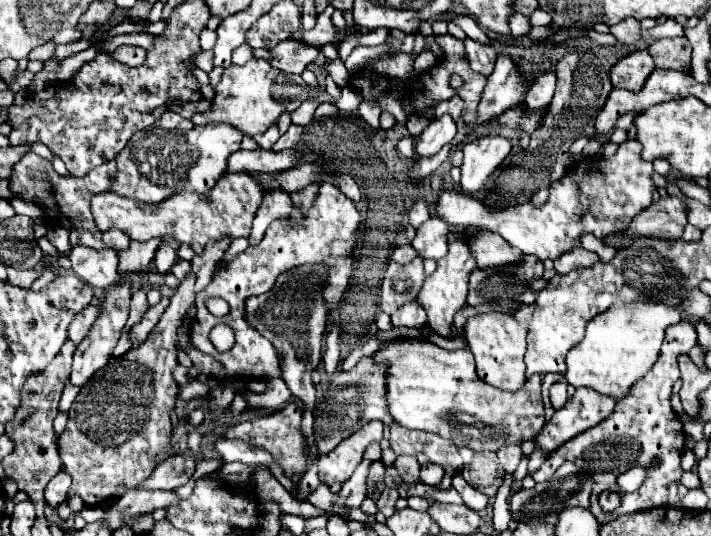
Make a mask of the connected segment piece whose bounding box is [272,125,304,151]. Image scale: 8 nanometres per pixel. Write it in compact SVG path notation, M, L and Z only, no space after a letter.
M290 125L290 129L274 143L274 151L282 151L282 149L292 149L292 147L296 147L298 145L298 141L300 141L300 137L302 137L302 131L304 131L304 127L298 127L298 125Z

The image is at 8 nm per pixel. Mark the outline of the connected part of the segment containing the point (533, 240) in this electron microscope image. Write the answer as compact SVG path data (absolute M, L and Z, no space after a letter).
M636 139L626 141L618 147L612 157L596 155L594 159L582 159L574 163L566 173L562 183L550 187L548 201L544 205L530 202L516 204L506 211L496 211L490 215L488 207L458 191L440 191L436 203L436 217L446 219L450 227L476 227L484 231L500 233L508 243L520 249L524 255L536 255L538 259L558 259L560 255L580 247L584 233L606 241L614 235L626 235L630 221L652 205L652 163L640 157L640 143Z

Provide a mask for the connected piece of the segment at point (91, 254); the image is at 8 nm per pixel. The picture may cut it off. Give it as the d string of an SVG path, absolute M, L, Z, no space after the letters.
M78 245L70 251L70 261L76 275L90 287L106 289L118 281L118 253L114 249L90 249Z

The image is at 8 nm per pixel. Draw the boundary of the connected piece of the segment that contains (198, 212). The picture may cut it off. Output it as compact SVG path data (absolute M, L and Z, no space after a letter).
M228 173L222 175L216 183L216 187L210 191L210 199L204 199L202 195L192 195L188 191L176 193L168 197L162 203L148 205L148 203L136 203L132 199L120 197L114 191L104 191L92 197L92 215L100 231L108 231L112 227L120 229L124 235L136 241L148 241L152 237L174 237L180 243L202 243L206 245L212 239L222 237L248 237L252 219L260 207L260 201L264 197L262 187L244 173Z

